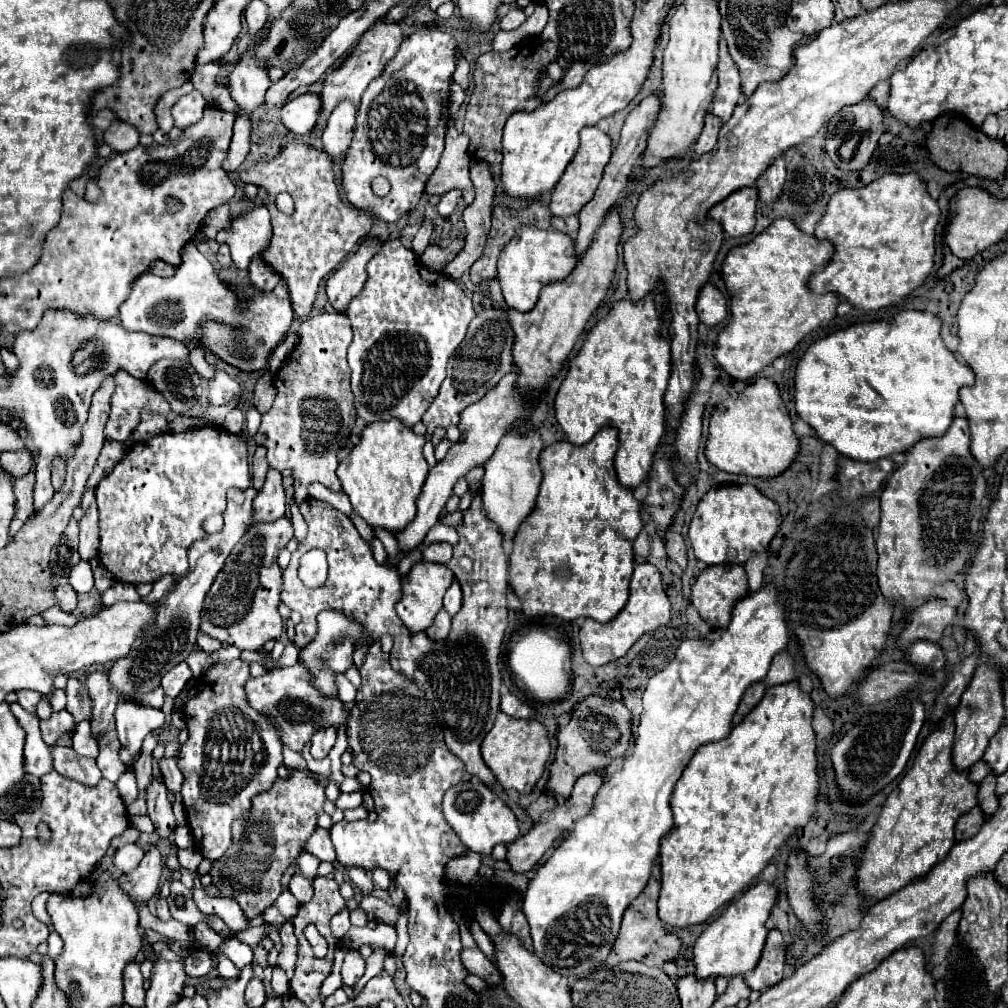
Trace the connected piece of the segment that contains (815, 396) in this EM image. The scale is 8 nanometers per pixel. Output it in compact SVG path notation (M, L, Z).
M901 311L901 313L897 313L895 317L891 317L887 321L857 323L857 325L851 325L843 331L831 333L825 339L815 341L805 351L805 355L801 357L801 361L797 363L797 369L795 369L795 409L797 409L797 415L815 431L815 435L823 443L833 445L839 451L839 455L843 455L847 459L853 459L853 461L863 461L863 463L879 461L879 459L889 457L893 453L905 453L909 447L913 447L917 441L921 441L925 437L941 437L949 429L949 425L953 423L953 407L959 401L959 389L965 387L965 385L973 385L975 377L973 377L973 371L967 365L961 365L955 359L955 355L945 347L941 335L939 335L939 329L941 329L941 321L933 313L927 313L927 311Z

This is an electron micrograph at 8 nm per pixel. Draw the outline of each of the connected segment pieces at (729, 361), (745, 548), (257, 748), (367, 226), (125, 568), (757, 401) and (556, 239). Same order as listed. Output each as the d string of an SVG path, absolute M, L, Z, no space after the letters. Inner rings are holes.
M775 219L763 233L755 237L755 241L733 247L727 253L723 261L723 281L729 291L731 319L723 331L719 331L719 337L713 345L713 355L717 363L727 371L727 375L739 381L751 379L763 367L773 363L773 359L789 353L813 329L827 325L835 317L839 297L835 293L811 295L807 287L807 277L821 271L829 263L831 253L833 245L829 241L817 241L815 237L799 231L791 219Z
M723 485L713 487L699 501L695 517L689 527L689 541L697 561L705 565L739 563L743 565L751 555L765 553L771 539L779 531L781 514L775 501L767 499L753 485Z
M241 659L219 663L203 675L201 693L185 705L189 739L177 759L185 775L181 797L195 847L209 861L223 857L225 849L229 849L233 819L249 815L251 797L273 785L277 767L283 763L283 743L277 737L277 729L245 701L243 683L247 679L249 665Z
M301 139L289 141L277 157L261 159L253 167L243 169L241 181L263 187L267 193L263 205L271 213L273 237L261 253L261 259L287 283L293 311L305 319L313 309L323 277L339 269L345 255L351 253L353 247L371 231L377 217L369 213L369 209L357 209L343 203L337 191L331 157L323 149L303 143ZM279 193L289 193L293 197L295 209L291 215L285 215L275 207L275 197Z
M203 425L181 433L167 431L155 435L147 443L133 445L95 489L101 529L99 561L115 575L115 579L127 583L155 583L167 573L185 573L189 567L189 545L205 537L201 523L209 515L225 511L225 493L231 487L249 489L251 473L247 461L247 443L223 427Z
M757 377L735 399L725 399L715 405L705 455L717 469L763 479L777 477L791 465L797 451L799 439L791 429L791 417L771 379Z
M533 225L517 227L513 239L503 247L497 261L497 279L503 289L507 305L515 311L531 311L539 299L543 285L567 277L577 265L575 241L571 235L557 229L535 229Z

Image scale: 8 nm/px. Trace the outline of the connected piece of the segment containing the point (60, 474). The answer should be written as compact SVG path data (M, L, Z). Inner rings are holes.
M55 457L53 459L53 471L51 473L53 473L53 487L59 489L63 485L63 481L65 481L65 459Z

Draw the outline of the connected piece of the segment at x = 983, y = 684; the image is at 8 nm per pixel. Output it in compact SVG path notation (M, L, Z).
M977 665L975 675L961 695L961 701L955 709L953 723L955 723L955 741L953 741L953 765L957 771L969 771L985 753L989 739L999 731L1005 719L1003 697L1001 697L1001 673L989 665Z

